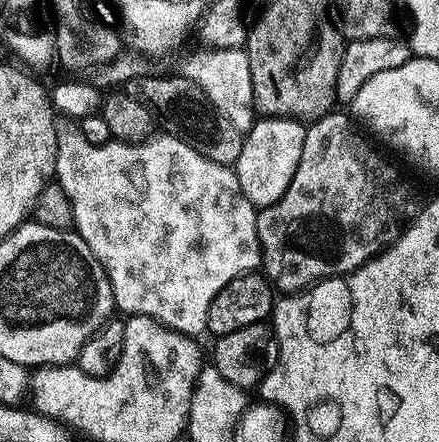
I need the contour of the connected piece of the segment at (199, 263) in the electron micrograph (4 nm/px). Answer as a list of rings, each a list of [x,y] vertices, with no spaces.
[[[61,118],[56,121],[56,126],[55,180],[69,199],[73,211],[73,228],[77,235],[83,238],[83,242],[87,242],[87,246],[91,246],[91,254],[95,254],[98,262],[105,267],[114,305],[120,311],[122,308],[129,316],[149,316],[174,332],[181,332],[182,335],[192,338],[200,337],[200,332],[204,333],[207,329],[207,310],[215,294],[219,294],[219,290],[223,290],[223,286],[227,286],[234,278],[258,271],[263,262],[261,256],[251,256],[251,240],[247,234],[247,226],[239,224],[239,208],[223,208],[223,176],[213,176],[213,162],[171,132],[151,134],[140,142],[110,139],[109,143],[103,146],[91,146],[91,142],[83,138],[78,121]]]

